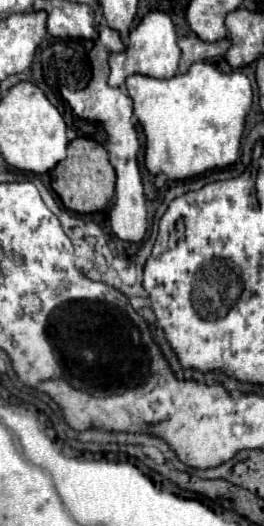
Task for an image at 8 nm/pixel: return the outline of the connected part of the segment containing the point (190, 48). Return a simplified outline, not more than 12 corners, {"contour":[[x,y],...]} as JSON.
{"contour":[[196,35],[180,37],[178,71],[196,61],[220,57],[228,39],[204,43]]}

